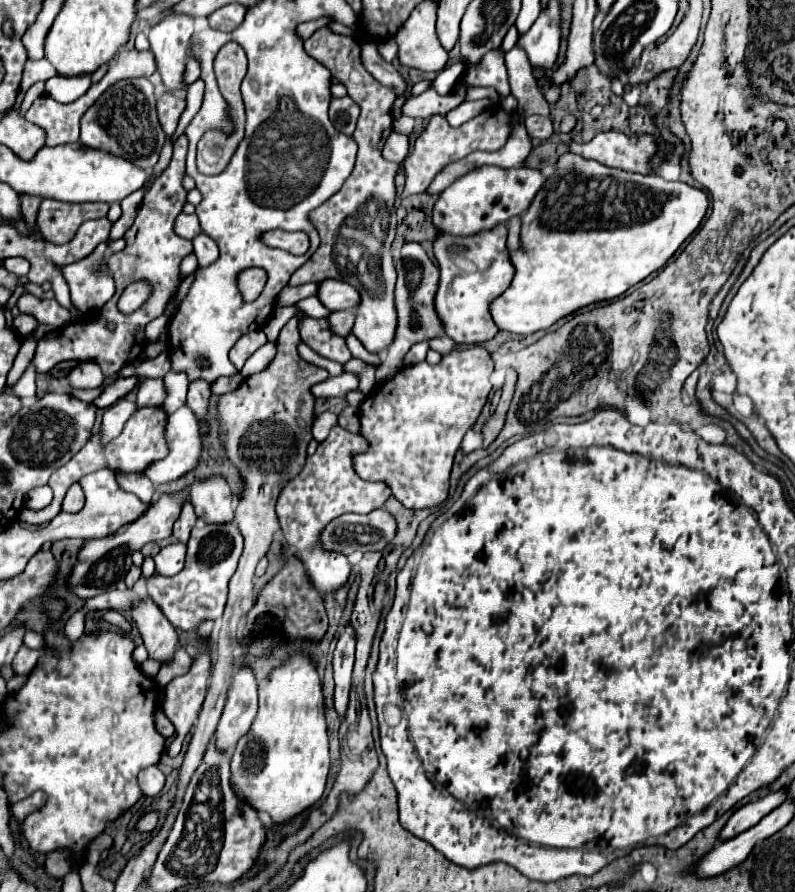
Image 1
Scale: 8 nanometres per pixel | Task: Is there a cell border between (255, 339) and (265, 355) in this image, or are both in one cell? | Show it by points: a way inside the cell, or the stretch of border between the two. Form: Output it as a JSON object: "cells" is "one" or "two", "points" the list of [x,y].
{"cells":"two","points":[[240,373],[246,360],[258,348],[261,348],[269,341]]}

